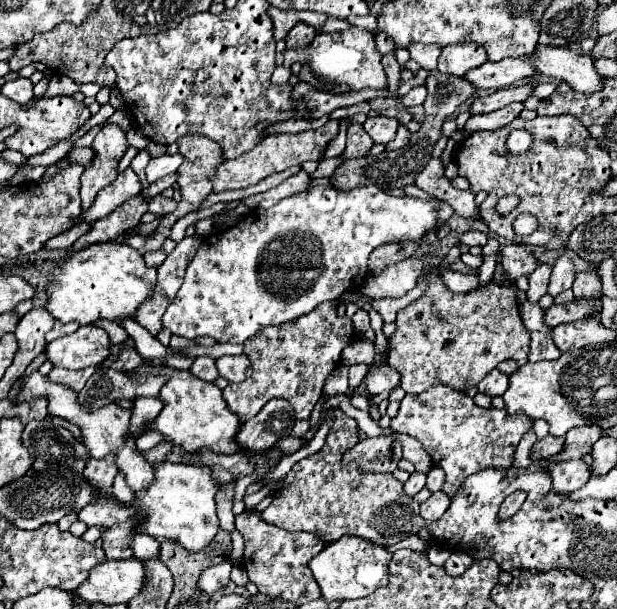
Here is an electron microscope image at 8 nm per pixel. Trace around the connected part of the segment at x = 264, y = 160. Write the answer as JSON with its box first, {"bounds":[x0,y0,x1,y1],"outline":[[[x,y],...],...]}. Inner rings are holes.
{"bounds":[213,120,339,192],"outline":[[[329,120],[325,126],[321,126],[317,130],[305,130],[305,132],[299,132],[299,134],[267,136],[253,150],[241,154],[239,158],[225,160],[223,164],[219,164],[219,170],[215,170],[215,178],[213,178],[213,192],[233,190],[233,188],[247,188],[247,186],[253,186],[253,184],[261,182],[269,174],[283,172],[289,166],[303,164],[305,160],[321,160],[321,156],[325,154],[327,144],[337,136],[337,132],[339,132],[339,122]]]}

